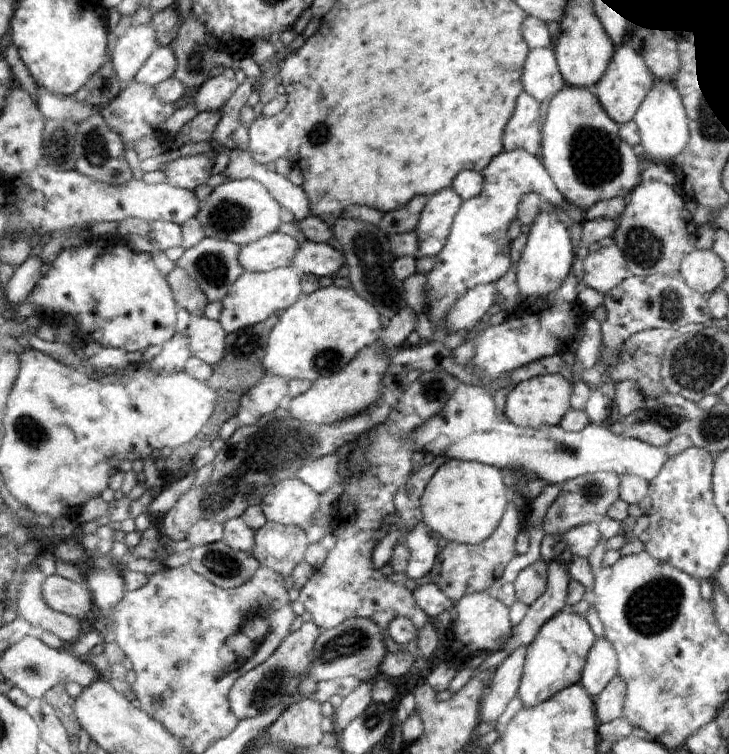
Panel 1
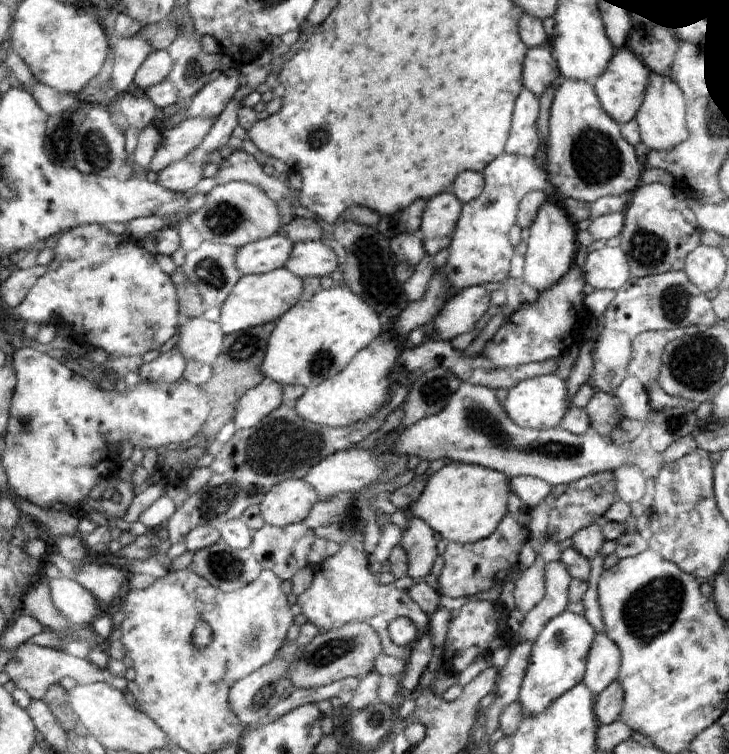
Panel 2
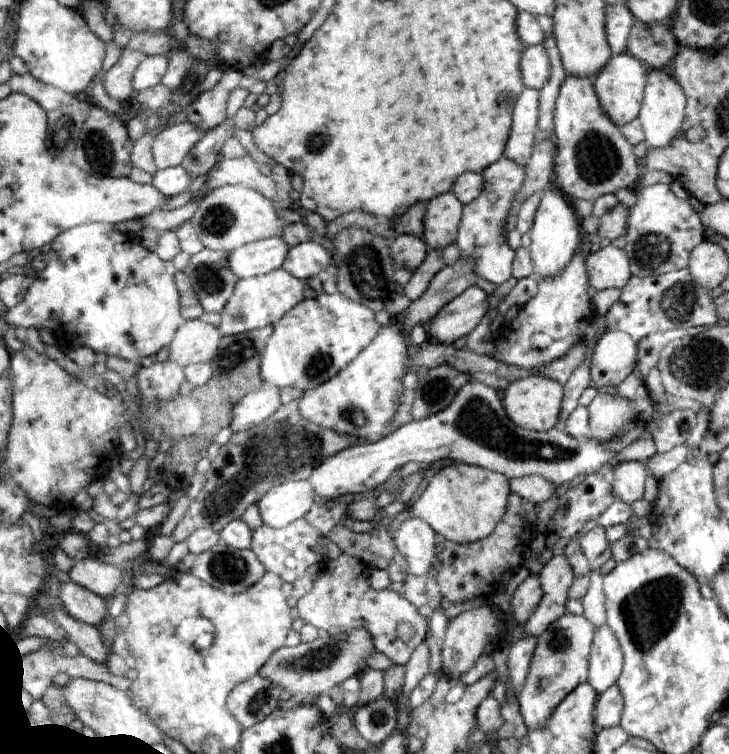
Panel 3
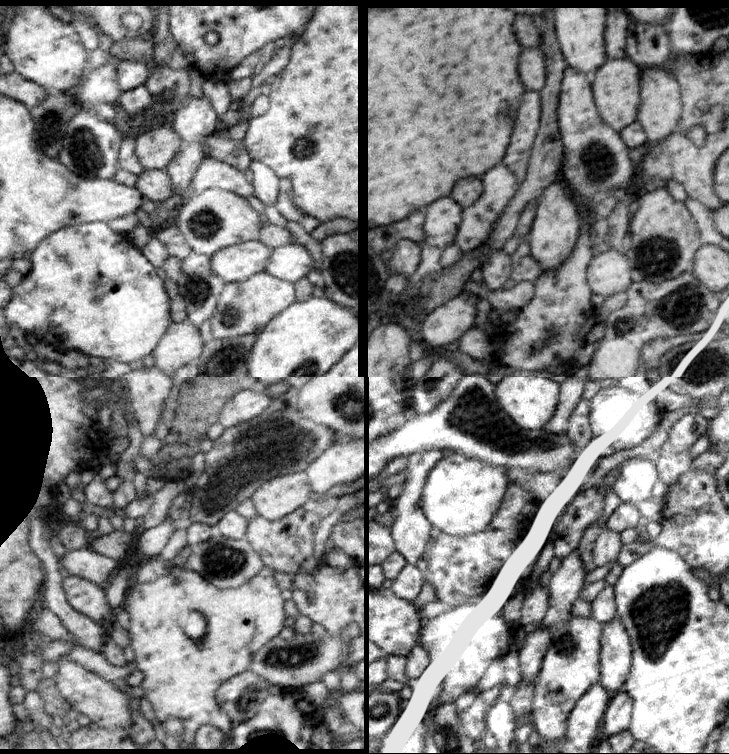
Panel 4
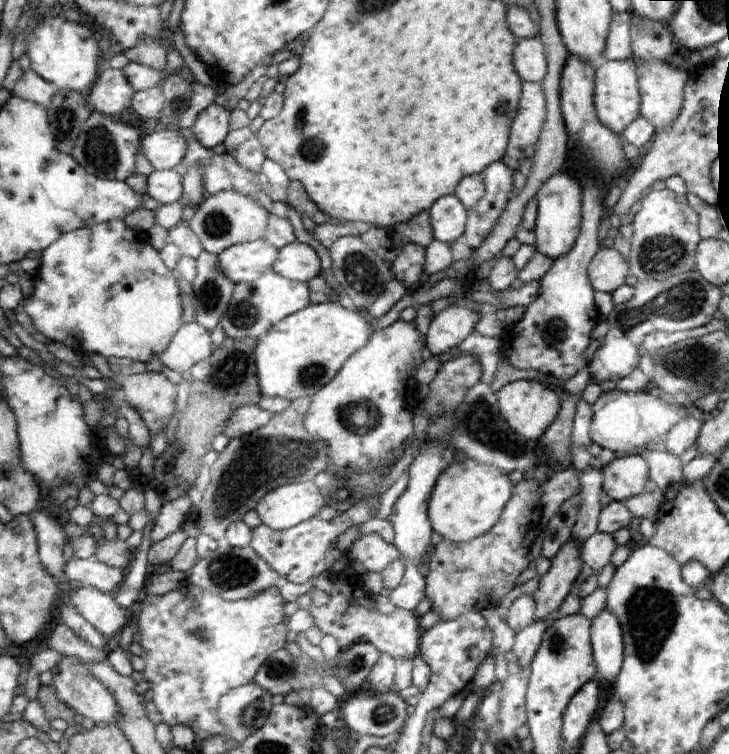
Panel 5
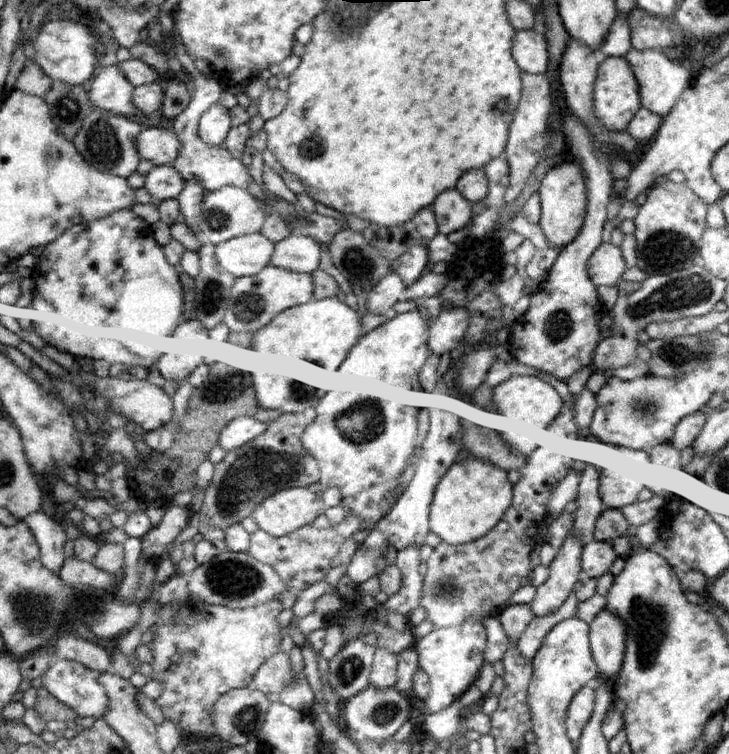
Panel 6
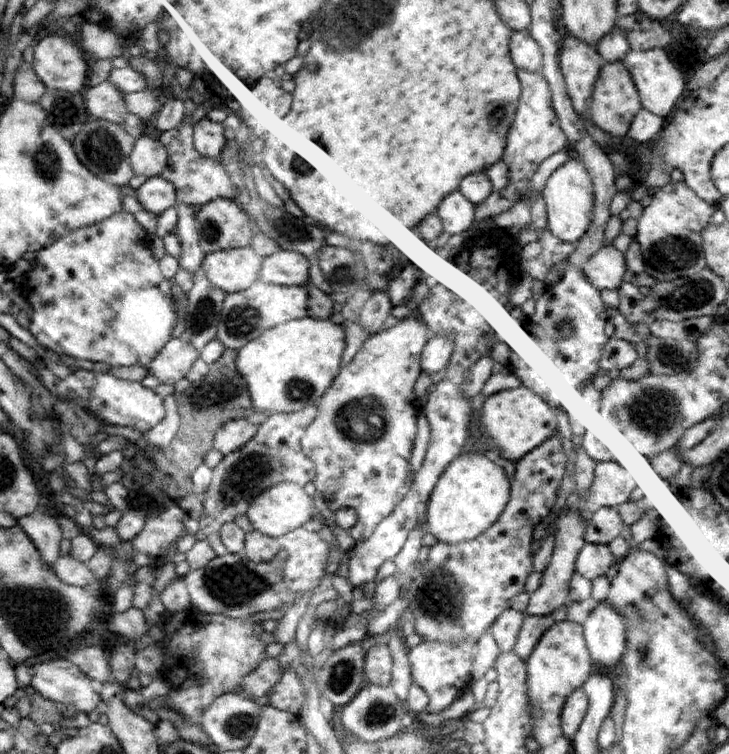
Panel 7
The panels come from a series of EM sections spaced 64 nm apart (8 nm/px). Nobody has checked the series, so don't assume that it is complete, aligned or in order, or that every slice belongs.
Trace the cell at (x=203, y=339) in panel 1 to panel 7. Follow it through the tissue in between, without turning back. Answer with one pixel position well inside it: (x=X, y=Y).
(x=176, y=360)

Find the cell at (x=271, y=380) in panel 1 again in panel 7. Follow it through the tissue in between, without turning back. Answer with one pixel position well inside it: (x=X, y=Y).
(x=231, y=438)

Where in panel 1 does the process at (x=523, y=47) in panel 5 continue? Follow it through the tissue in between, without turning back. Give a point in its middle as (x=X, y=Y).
(x=541, y=76)

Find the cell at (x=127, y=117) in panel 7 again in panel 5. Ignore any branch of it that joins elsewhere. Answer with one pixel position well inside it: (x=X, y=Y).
(x=114, y=94)

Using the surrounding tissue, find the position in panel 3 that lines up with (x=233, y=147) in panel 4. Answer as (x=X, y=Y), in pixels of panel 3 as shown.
(x=246, y=146)

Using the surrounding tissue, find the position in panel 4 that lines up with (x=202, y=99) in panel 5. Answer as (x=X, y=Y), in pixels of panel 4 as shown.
(x=188, y=99)

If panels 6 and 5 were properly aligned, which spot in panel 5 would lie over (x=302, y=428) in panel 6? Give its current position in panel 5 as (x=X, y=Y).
(x=304, y=420)

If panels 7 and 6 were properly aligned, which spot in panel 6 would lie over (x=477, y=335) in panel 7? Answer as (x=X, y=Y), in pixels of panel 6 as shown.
(x=485, y=323)

